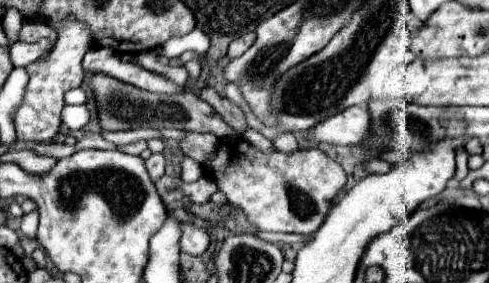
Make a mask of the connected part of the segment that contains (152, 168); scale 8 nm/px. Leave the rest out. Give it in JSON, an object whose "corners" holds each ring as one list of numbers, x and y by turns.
{"corners":[[153,153,153,155,147,159,147,171,149,171,151,179,157,181,157,179,165,173,165,155,163,155,163,153]]}

